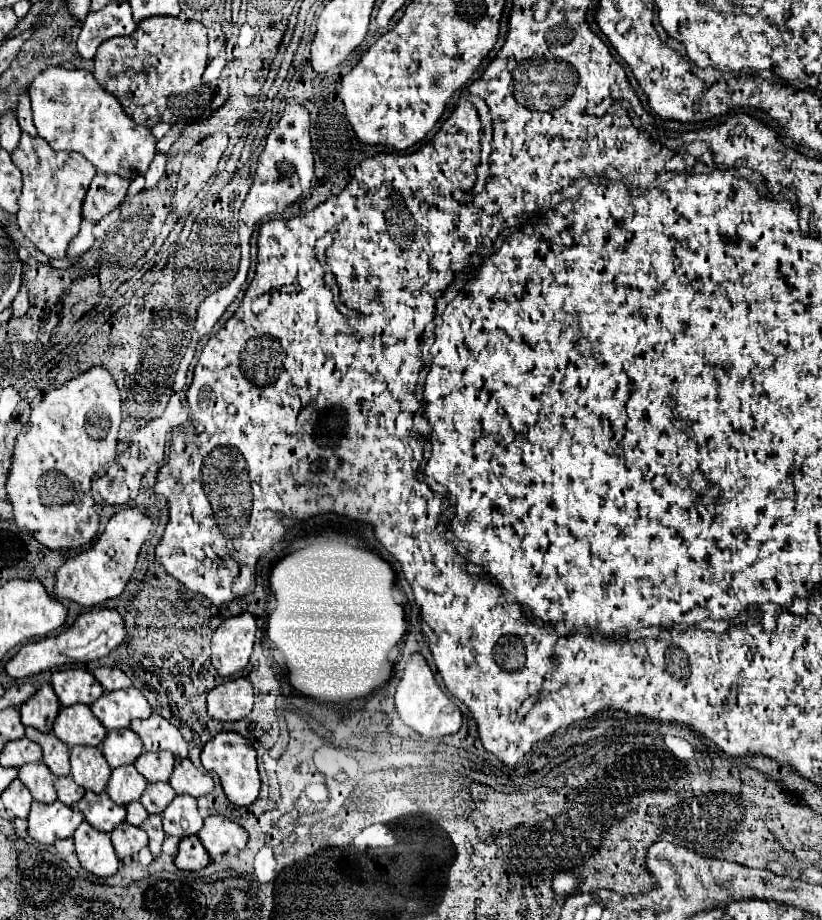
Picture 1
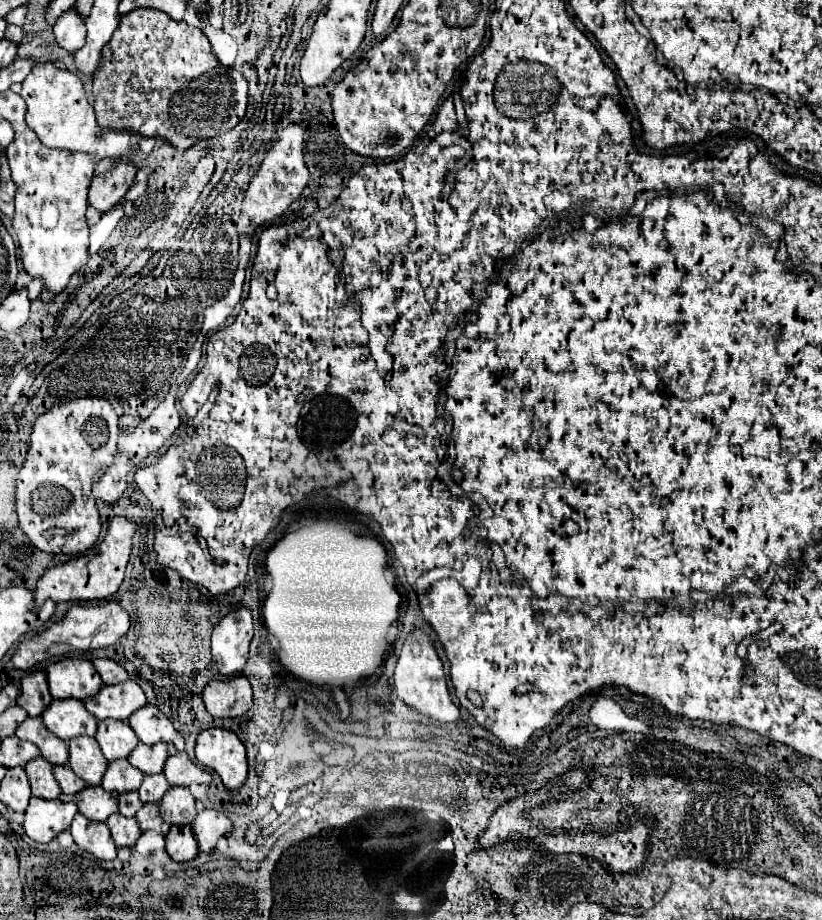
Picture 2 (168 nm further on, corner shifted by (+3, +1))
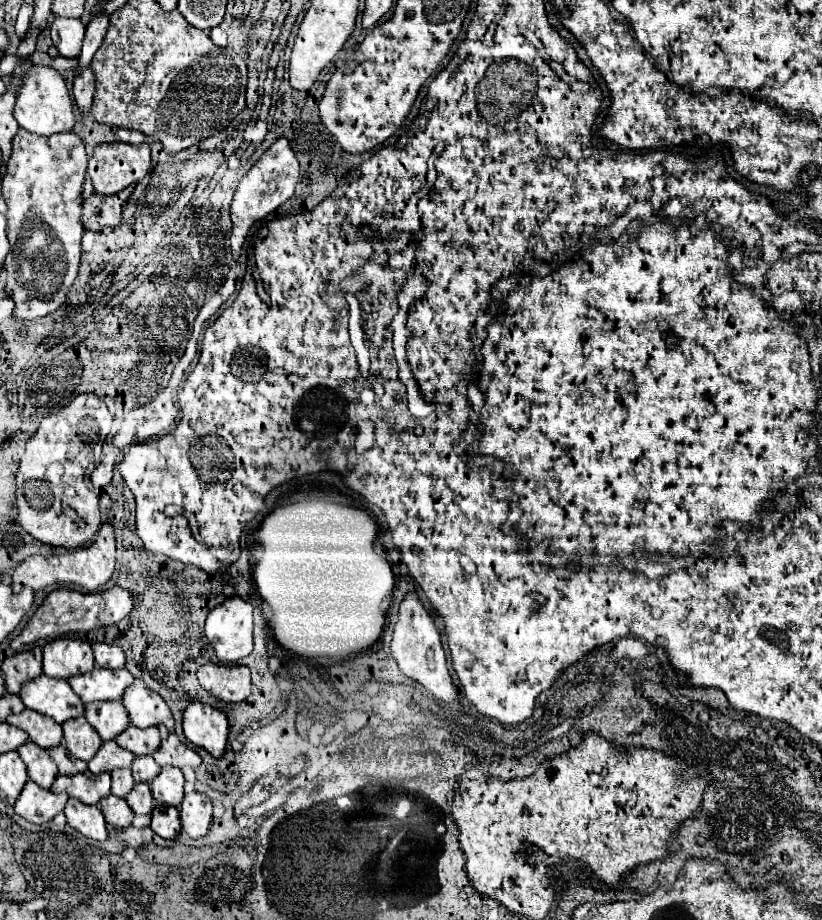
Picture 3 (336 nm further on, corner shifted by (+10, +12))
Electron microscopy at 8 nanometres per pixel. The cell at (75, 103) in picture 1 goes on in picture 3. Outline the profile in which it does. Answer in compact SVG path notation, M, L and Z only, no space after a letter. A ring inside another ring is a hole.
M36 66L30 70L30 74L28 74L28 78L24 78L24 84L20 86L20 94L16 98L14 118L20 128L24 128L32 134L40 134L40 136L50 136L50 134L72 130L72 126L74 126L72 100L68 96L62 76L54 68Z

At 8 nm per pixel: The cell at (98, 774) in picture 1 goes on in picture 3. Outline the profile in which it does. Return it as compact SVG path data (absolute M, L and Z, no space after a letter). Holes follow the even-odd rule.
M84 716L64 722L62 728L64 728L66 748L78 760L88 762L102 746L98 732L94 732L94 728L88 724L88 720Z

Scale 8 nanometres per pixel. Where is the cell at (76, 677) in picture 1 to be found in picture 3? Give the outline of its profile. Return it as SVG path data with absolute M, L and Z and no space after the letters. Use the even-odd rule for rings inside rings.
M56 638L44 646L42 672L50 678L68 680L72 676L90 672L94 668L94 654L88 642L78 638Z

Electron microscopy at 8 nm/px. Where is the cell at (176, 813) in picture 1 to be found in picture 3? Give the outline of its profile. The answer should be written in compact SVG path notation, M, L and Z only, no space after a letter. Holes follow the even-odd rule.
M168 766L162 768L162 772L152 780L150 784L152 796L158 804L170 804L180 806L180 800L184 798L184 776L182 770Z

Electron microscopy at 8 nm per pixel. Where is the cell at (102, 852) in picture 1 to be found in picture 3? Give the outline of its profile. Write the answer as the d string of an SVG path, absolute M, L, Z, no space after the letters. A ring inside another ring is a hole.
M70 798L64 808L64 814L68 818L68 824L74 830L78 830L80 834L84 834L86 838L100 840L100 842L108 838L106 822L104 822L104 816L98 806L90 806L76 798Z

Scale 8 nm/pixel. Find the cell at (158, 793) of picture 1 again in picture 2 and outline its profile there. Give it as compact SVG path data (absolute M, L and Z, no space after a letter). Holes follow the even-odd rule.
M149 775L139 787L139 797L143 803L161 803L163 795L171 789L165 775Z

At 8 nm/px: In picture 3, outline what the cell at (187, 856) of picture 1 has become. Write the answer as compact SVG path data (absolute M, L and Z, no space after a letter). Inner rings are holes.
M156 806L152 810L150 828L162 838L174 838L180 832L180 816L174 806Z

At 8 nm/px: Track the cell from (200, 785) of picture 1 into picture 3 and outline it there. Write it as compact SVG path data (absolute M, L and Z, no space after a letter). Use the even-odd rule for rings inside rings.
M162 730L162 742L152 756L160 766L176 766L176 768L184 768L184 766L198 768L202 762L194 748L186 746L184 742L178 740L176 734L170 734L166 730Z

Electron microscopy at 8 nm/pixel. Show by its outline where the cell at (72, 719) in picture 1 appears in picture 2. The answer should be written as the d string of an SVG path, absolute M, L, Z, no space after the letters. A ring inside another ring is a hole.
M53 699L51 707L43 711L41 719L47 729L63 741L79 735L95 737L97 733L97 719L85 709L83 701L75 699Z

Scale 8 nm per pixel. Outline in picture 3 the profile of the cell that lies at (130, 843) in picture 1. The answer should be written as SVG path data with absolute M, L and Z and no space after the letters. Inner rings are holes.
M106 796L104 800L100 800L100 808L102 808L102 814L106 818L106 822L112 826L112 828L128 828L132 824L132 818L134 818L134 812L130 810L128 802L124 798L118 798L118 796Z

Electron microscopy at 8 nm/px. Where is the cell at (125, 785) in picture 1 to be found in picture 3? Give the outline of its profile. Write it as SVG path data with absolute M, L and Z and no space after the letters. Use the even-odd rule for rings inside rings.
M108 740L100 746L100 750L88 760L88 770L94 774L100 772L112 772L114 768L130 768L134 760L134 754L120 748L114 740Z

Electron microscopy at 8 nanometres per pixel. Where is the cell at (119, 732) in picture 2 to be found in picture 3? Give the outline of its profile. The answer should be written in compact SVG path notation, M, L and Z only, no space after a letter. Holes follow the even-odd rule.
M120 700L86 704L86 720L96 728L102 740L114 740L130 724L126 708Z

